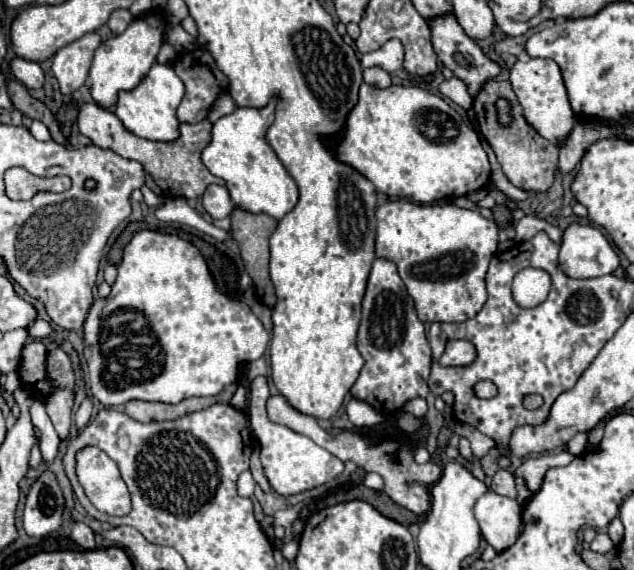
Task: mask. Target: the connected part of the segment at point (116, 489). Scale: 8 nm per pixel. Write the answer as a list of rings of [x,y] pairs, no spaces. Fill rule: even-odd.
[[[88,446],[76,454],[76,474],[86,496],[100,512],[108,516],[126,516],[130,512],[130,494],[120,478],[120,470],[98,447]]]

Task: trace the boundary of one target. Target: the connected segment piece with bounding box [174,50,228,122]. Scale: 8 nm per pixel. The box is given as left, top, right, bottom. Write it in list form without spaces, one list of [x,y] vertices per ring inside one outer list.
[[[204,50],[204,64],[196,64],[192,68],[184,68],[178,60],[174,64],[176,74],[182,78],[186,86],[186,94],[178,106],[180,122],[200,122],[208,116],[214,100],[226,92],[228,78],[216,68],[216,62]]]

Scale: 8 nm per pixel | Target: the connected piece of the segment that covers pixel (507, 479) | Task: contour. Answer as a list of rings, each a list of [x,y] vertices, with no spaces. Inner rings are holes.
[[[498,470],[494,476],[492,476],[492,484],[490,488],[500,494],[500,496],[506,496],[506,498],[516,498],[516,486],[512,482],[512,474],[508,470]]]

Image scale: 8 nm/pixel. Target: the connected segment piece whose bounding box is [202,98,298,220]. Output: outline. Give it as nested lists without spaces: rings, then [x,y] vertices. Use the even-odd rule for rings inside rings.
[[[276,98],[270,100],[266,108],[236,108],[232,114],[214,122],[212,142],[202,152],[202,162],[206,168],[226,182],[232,202],[252,214],[268,214],[282,218],[288,214],[296,202],[296,182],[284,170],[282,162],[266,142],[266,130],[274,120]]]

